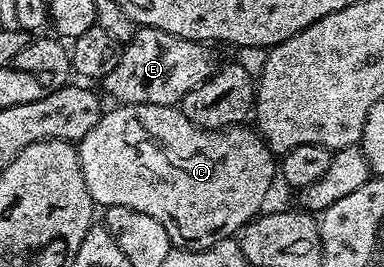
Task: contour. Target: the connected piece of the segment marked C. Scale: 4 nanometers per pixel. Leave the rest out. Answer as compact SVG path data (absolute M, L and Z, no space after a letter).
M116 104L113 107L101 113L98 124L78 143L82 176L97 207L121 206L146 212L146 216L154 216L166 228L173 247L186 250L208 249L224 238L239 235L261 213L260 205L267 200L272 181L278 178L278 158L251 125L204 130L186 120L176 106Z

